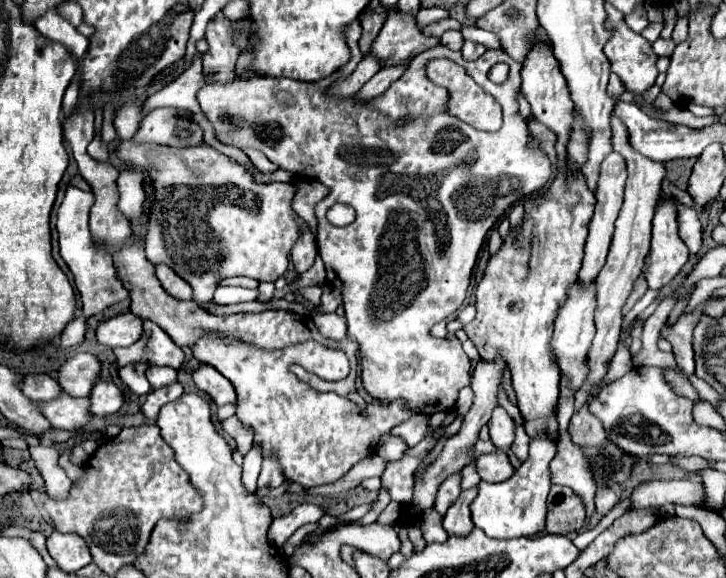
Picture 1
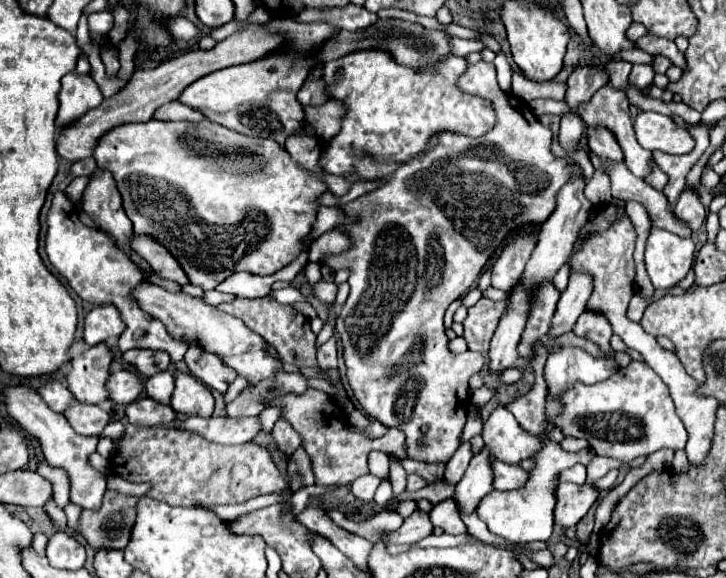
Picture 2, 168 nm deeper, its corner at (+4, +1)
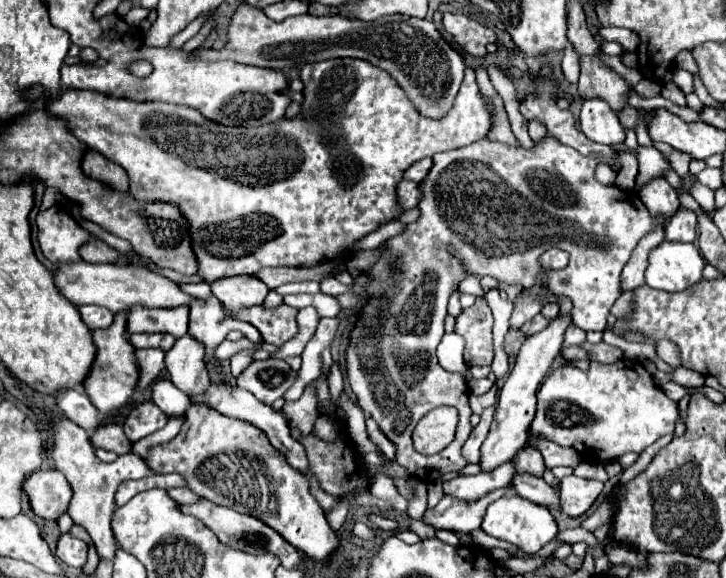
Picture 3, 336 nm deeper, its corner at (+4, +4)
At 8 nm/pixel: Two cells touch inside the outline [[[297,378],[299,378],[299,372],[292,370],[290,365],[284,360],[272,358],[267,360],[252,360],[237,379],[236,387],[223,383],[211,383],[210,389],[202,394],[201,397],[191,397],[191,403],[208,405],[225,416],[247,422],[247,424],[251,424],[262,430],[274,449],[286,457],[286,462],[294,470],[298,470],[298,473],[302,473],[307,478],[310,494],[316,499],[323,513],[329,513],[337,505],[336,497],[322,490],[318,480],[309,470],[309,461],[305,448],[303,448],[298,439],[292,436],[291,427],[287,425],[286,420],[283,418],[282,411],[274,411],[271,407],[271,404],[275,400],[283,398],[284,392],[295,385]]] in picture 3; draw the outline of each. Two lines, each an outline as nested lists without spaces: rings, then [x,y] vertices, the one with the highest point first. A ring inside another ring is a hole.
[[[252,360],[237,379],[238,389],[244,389],[263,404],[271,405],[295,385],[299,372],[284,360]]]
[[[211,383],[210,389],[202,394],[201,397],[191,397],[191,403],[208,405],[225,416],[258,427],[259,430],[262,430],[262,432],[266,434],[268,441],[270,441],[274,449],[278,450],[278,452],[281,452],[282,455],[286,457],[286,462],[288,462],[294,470],[298,470],[298,473],[302,473],[303,476],[307,478],[310,494],[316,499],[323,513],[329,513],[330,510],[333,510],[337,505],[336,497],[322,490],[318,480],[310,472],[306,450],[303,448],[302,444],[300,444],[300,441],[292,436],[291,427],[287,425],[286,420],[283,418],[282,411],[274,411],[271,405],[259,402],[252,393],[244,389],[238,389],[238,387],[231,387],[223,383]]]

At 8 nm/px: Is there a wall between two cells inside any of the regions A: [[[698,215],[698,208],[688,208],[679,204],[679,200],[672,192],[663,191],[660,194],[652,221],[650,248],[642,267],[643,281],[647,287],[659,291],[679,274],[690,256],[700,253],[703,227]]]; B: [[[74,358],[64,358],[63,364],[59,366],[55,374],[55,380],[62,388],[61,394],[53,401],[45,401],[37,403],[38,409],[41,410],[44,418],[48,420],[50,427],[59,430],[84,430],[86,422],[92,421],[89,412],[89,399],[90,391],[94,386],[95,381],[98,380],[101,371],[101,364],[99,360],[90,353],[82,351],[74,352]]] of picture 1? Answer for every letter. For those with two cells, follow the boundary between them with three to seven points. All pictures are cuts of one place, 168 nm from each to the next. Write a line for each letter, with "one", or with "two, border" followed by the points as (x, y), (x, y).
A: two, border (678, 202), (678, 234), (687, 248), (689, 256)
B: two, border (62, 391), (74, 396), (86, 397)

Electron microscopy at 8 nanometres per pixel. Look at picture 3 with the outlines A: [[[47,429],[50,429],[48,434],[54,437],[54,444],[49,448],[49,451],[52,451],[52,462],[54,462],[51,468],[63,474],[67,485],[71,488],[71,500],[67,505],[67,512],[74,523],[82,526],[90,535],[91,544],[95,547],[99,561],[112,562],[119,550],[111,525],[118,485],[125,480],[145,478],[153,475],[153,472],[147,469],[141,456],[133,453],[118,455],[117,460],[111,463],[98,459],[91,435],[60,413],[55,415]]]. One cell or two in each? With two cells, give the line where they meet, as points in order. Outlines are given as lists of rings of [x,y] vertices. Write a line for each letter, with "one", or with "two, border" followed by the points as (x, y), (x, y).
A: one

